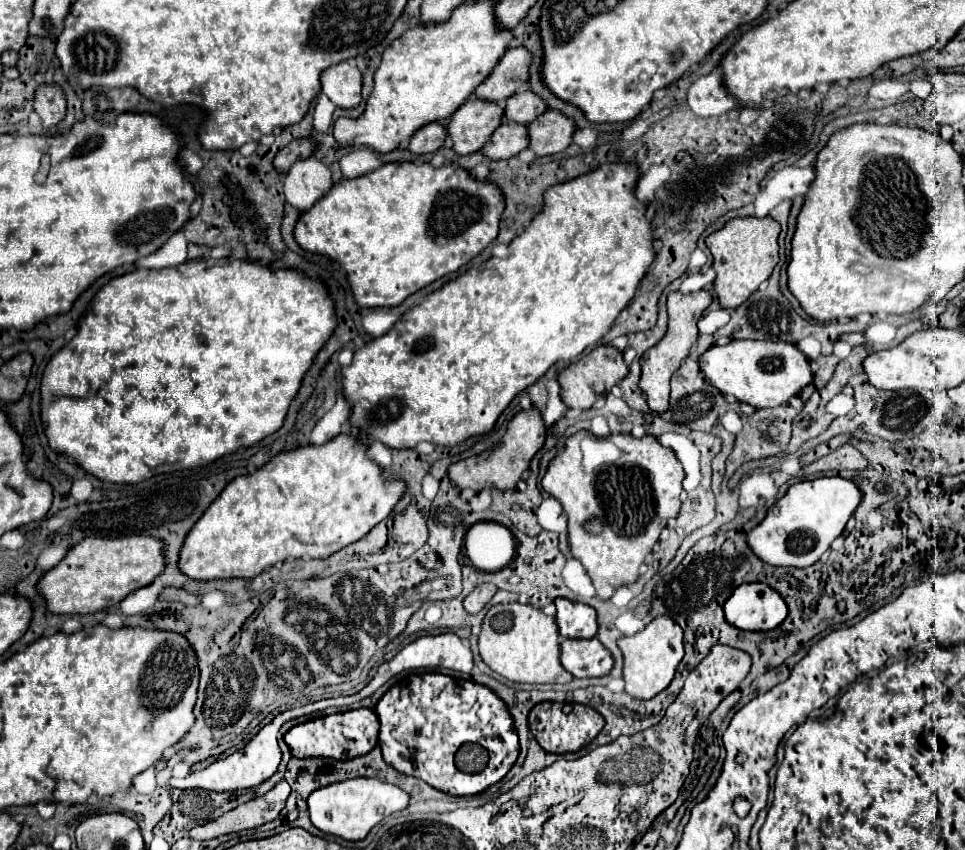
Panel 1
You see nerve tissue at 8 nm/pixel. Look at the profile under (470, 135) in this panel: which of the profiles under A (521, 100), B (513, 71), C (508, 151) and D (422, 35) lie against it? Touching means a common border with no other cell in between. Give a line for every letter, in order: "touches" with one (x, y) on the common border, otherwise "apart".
A: touches (503, 112)
B: touches (487, 100)
C: touches (491, 135)
D: touches (456, 108)

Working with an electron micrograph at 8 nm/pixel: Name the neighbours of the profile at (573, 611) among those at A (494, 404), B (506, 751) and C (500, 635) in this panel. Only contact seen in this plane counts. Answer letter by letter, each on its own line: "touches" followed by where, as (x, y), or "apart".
A: apart
B: apart
C: touches (557, 630)

